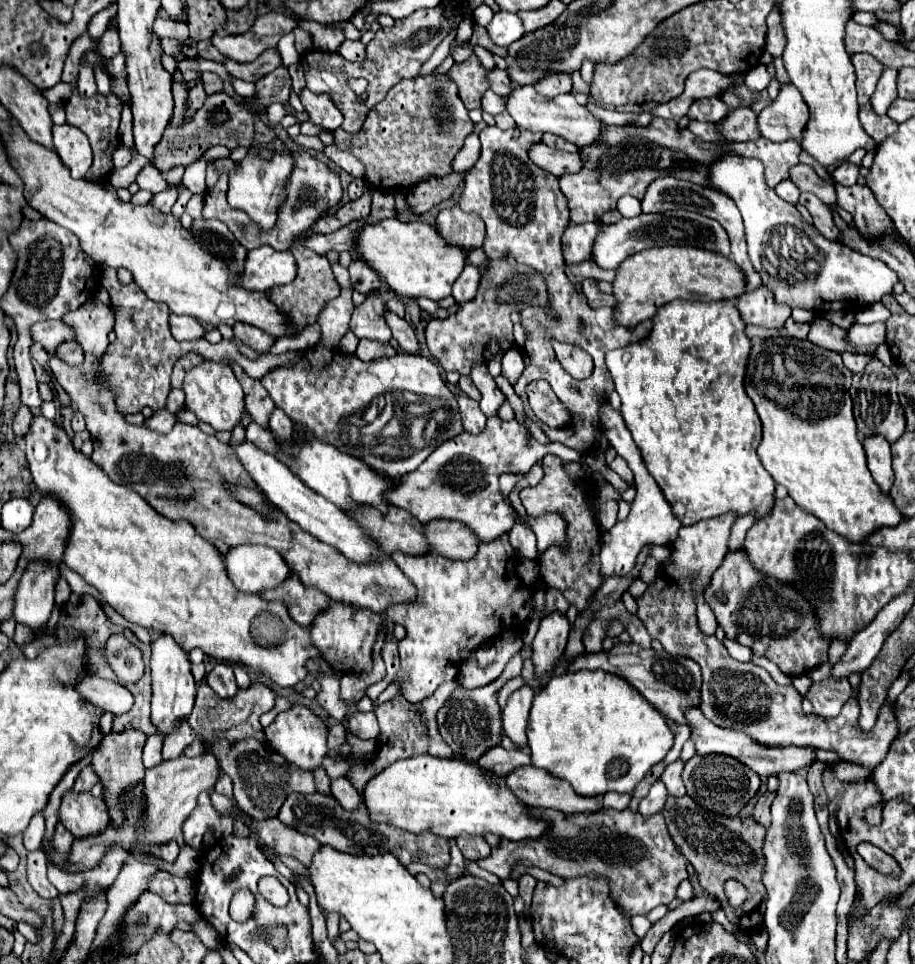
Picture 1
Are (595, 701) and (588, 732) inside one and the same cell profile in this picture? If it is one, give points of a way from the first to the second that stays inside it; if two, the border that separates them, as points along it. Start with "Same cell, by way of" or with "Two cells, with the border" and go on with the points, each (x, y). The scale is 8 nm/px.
Same cell, by way of (580, 708)

